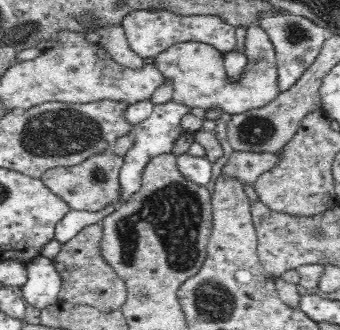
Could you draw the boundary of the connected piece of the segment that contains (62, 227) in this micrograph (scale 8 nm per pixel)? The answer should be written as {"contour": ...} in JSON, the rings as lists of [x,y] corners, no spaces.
{"contour":[[[110,202],[106,208],[98,212],[88,212],[88,210],[69,210],[68,214],[54,226],[54,239],[61,244],[73,238],[85,226],[98,223],[108,214],[116,209],[116,205]]]}

